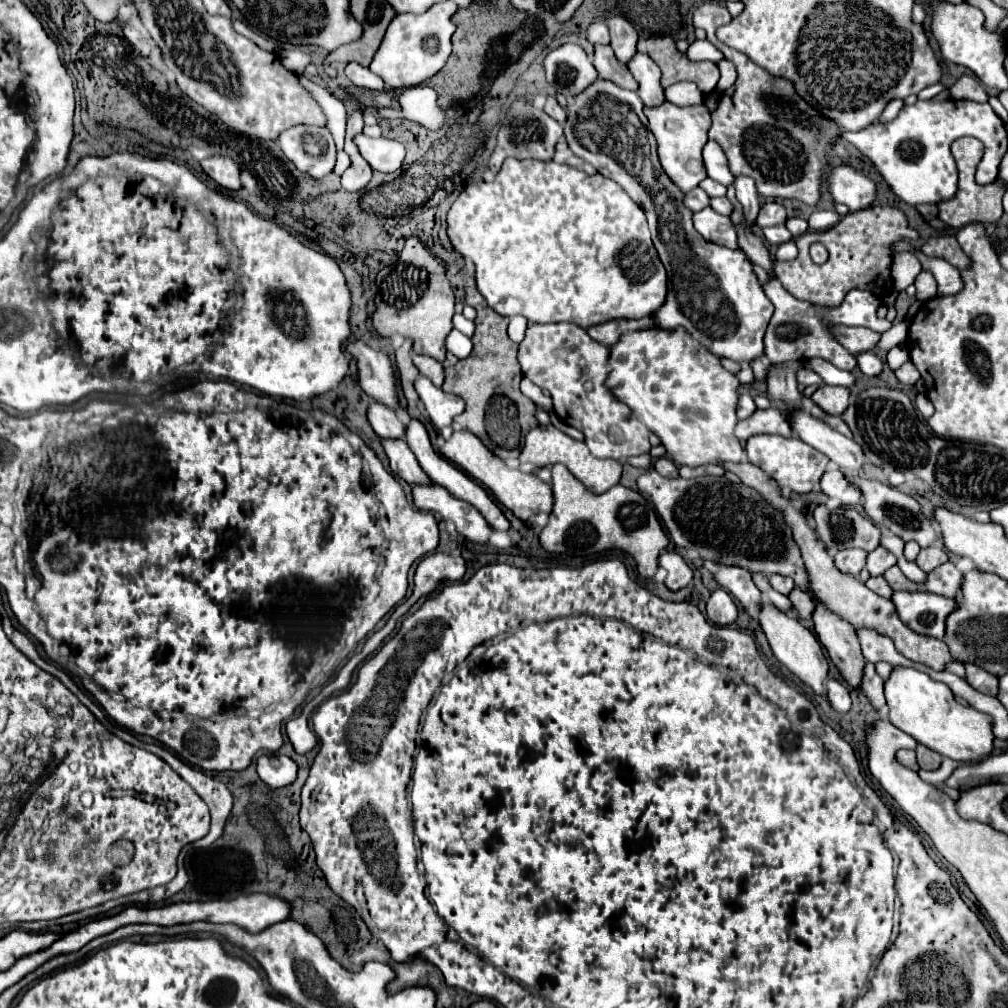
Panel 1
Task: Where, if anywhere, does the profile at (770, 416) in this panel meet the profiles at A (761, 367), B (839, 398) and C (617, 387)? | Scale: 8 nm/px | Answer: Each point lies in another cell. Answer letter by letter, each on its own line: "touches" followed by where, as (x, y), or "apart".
A: apart
B: apart
C: touches (736, 434)

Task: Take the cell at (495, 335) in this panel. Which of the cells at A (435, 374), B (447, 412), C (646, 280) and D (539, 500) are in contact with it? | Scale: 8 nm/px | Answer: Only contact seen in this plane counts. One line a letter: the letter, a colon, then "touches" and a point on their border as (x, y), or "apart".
A: touches (443, 378)
B: touches (460, 397)
C: touches (486, 302)
D: touches (474, 435)

